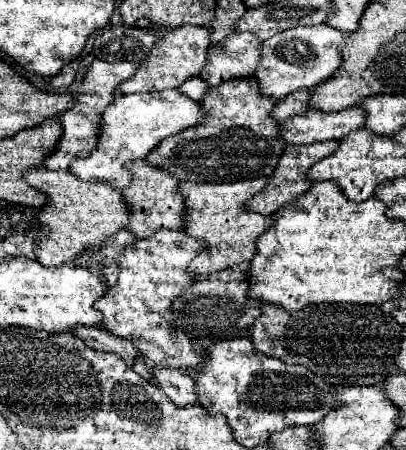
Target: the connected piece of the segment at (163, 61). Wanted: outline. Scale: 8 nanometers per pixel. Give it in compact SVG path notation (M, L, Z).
M179 26L167 32L163 38L159 38L151 52L145 56L145 60L137 66L135 76L125 80L117 86L117 94L133 94L133 92L155 92L155 90L167 90L167 88L179 88L187 78L197 76L203 66L207 64L207 48L211 32L205 26Z

